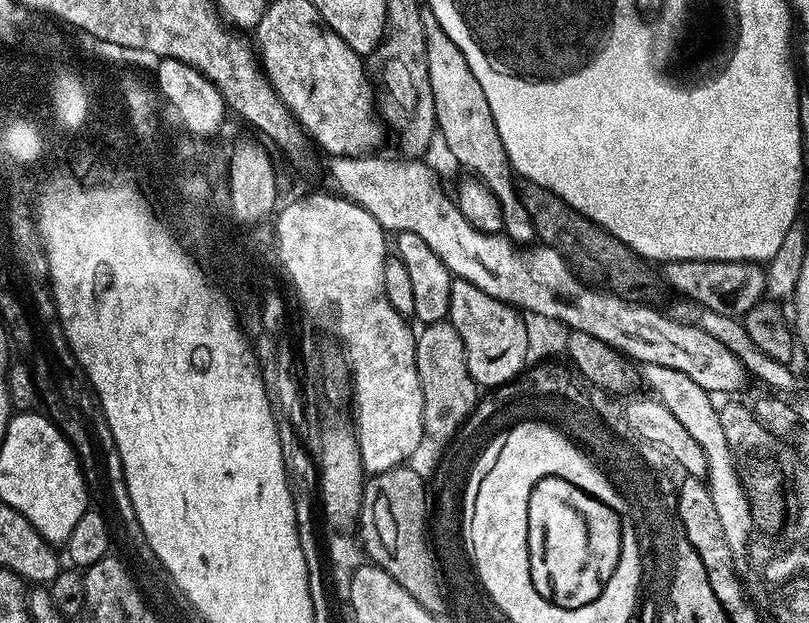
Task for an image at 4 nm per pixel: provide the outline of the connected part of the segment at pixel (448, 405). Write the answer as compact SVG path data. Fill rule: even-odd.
M451 322L442 324L430 324L419 329L416 336L416 369L418 370L418 382L422 392L422 422L424 423L424 434L429 441L436 444L447 445L449 441L464 426L464 421L475 409L478 403L478 385L476 379L470 374L466 362L466 350L462 338L458 338L458 330L454 330Z

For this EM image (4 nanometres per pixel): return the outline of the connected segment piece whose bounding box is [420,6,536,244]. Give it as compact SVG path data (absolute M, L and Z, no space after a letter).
M426 6L420 10L424 37L427 42L427 69L430 71L431 93L434 94L436 128L449 152L464 166L474 171L479 179L499 200L499 208L503 216L503 233L516 244L528 244L535 239L533 222L522 206L518 188L514 186L514 170L508 160L505 147L502 146L490 114L489 103L486 102L482 88L478 86L461 51L438 26L434 12Z

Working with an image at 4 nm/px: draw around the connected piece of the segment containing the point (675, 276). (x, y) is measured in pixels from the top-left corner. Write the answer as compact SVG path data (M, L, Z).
M669 260L663 268L665 278L678 291L685 292L690 299L704 308L709 308L716 316L744 318L756 303L765 299L768 291L765 265L755 260Z

